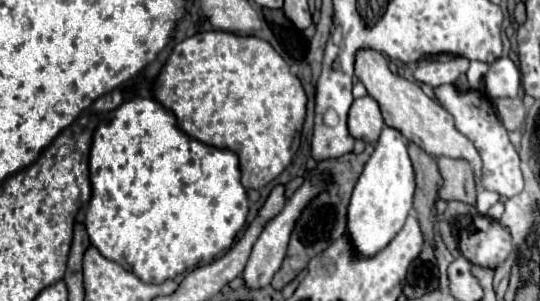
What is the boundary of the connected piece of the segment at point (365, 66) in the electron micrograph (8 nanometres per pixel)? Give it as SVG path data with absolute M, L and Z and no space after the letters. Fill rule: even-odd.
M357 51L355 75L363 81L363 85L367 87L367 93L379 103L381 113L383 113L383 119L385 119L385 123L387 123L389 127L399 129L407 141L419 145L421 149L425 149L425 151L427 151L431 157L435 157L435 159L439 159L439 157L443 155L443 157L451 157L451 159L465 159L465 161L469 161L469 165L471 165L475 177L477 177L477 179L481 177L481 157L479 157L475 145L473 145L463 133L459 133L459 131L455 129L451 115L449 115L439 103L435 103L431 97L427 97L427 95L421 91L421 87L419 87L417 83L411 83L411 81L407 81L407 79L403 79L403 77L391 73L391 69L389 69L389 65L387 65L387 59L385 59L381 53L377 53L377 51Z

